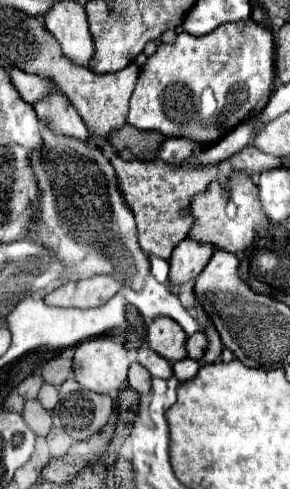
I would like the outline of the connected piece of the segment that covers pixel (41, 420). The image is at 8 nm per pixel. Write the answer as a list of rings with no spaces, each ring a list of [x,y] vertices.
[[[26,401],[22,417],[28,423],[28,427],[32,427],[32,431],[36,431],[36,435],[40,437],[46,437],[46,433],[52,427],[52,417],[38,401]]]

